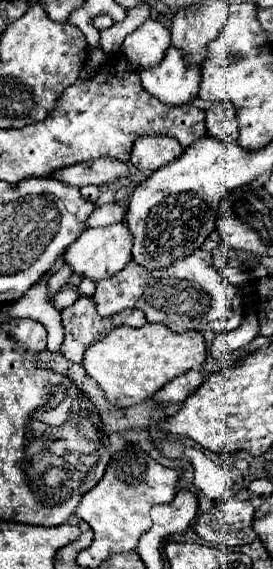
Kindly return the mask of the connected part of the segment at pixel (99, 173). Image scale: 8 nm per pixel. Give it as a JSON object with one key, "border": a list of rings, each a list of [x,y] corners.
{"border":[[[108,158],[94,160],[92,164],[72,164],[70,168],[60,168],[50,174],[50,178],[54,180],[72,184],[78,188],[86,184],[96,184],[96,186],[110,184],[120,176],[128,176],[128,164],[120,160],[108,160]]]}

